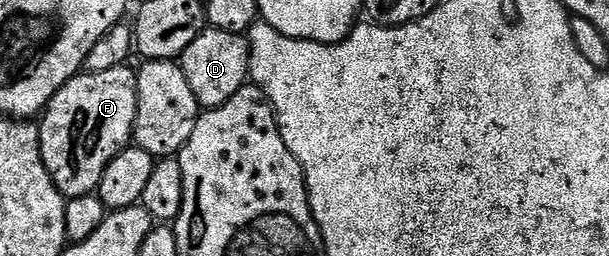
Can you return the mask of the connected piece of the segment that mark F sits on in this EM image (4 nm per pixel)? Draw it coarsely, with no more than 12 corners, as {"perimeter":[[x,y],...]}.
{"perimeter":[[79,72],[46,105],[42,163],[93,195],[131,145],[138,76]]}

